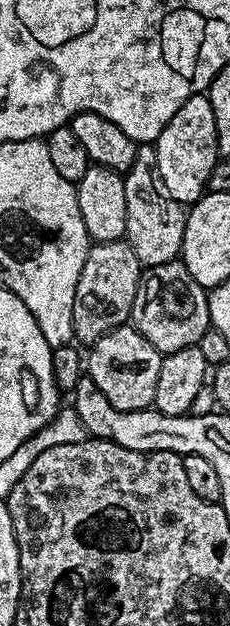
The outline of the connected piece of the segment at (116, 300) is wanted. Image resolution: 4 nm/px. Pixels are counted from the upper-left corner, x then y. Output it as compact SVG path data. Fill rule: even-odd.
M122 239L90 244L83 271L79 271L79 283L75 287L73 336L78 342L98 341L108 329L115 329L130 320L142 272L141 261L128 241Z

